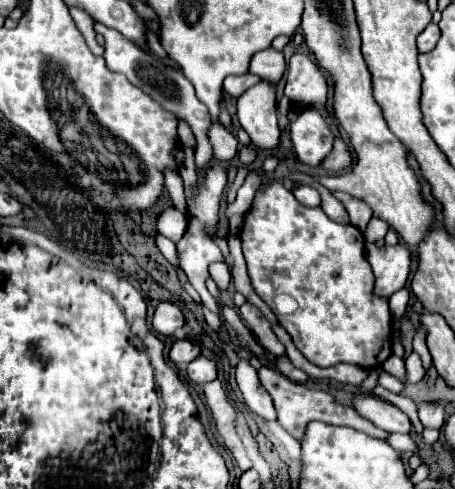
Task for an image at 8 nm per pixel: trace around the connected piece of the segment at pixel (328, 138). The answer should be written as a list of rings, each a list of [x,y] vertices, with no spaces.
[[[302,111],[294,123],[290,123],[290,139],[298,161],[304,165],[320,165],[326,153],[332,151],[334,135],[328,123],[318,111]]]

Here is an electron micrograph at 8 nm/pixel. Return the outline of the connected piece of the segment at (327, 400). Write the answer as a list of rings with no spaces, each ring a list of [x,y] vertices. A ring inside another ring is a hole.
[[[262,367],[260,371],[260,381],[262,381],[262,387],[272,395],[272,401],[274,401],[274,407],[276,407],[276,413],[278,413],[278,423],[294,437],[294,439],[302,439],[304,437],[304,431],[308,427],[310,421],[324,421],[328,425],[344,425],[344,427],[352,427],[352,429],[358,429],[370,437],[376,437],[376,439],[386,439],[388,433],[384,429],[378,429],[372,421],[364,419],[354,407],[350,405],[342,405],[338,403],[330,393],[326,391],[318,391],[318,389],[310,389],[306,385],[300,385],[300,383],[294,383],[290,381],[288,377],[284,377],[282,373],[278,373],[276,369],[268,369],[268,367]]]

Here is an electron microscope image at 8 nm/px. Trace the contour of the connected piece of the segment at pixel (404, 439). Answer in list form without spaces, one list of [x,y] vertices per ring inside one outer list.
[[[390,435],[388,437],[388,443],[392,445],[392,447],[396,447],[398,451],[418,451],[418,443],[410,437],[410,435]]]

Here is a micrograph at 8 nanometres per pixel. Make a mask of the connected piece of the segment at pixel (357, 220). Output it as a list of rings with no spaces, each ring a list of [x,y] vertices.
[[[334,193],[334,195],[344,203],[346,211],[350,215],[352,225],[358,227],[360,231],[364,231],[366,225],[368,225],[368,221],[370,221],[370,217],[372,217],[372,209],[362,199],[358,199],[354,195],[348,195],[348,193]]]

